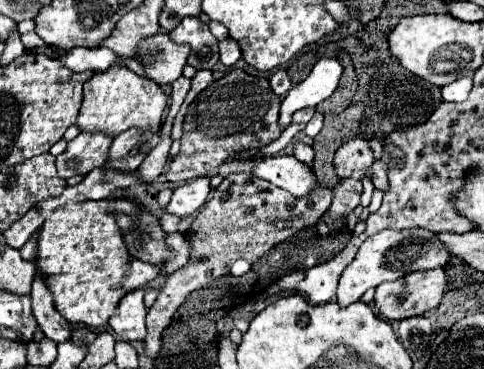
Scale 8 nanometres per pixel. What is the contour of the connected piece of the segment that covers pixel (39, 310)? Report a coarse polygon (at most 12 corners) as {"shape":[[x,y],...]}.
{"shape":[[35,275],[33,315],[45,337],[71,339],[73,327],[55,309],[51,291]]}

